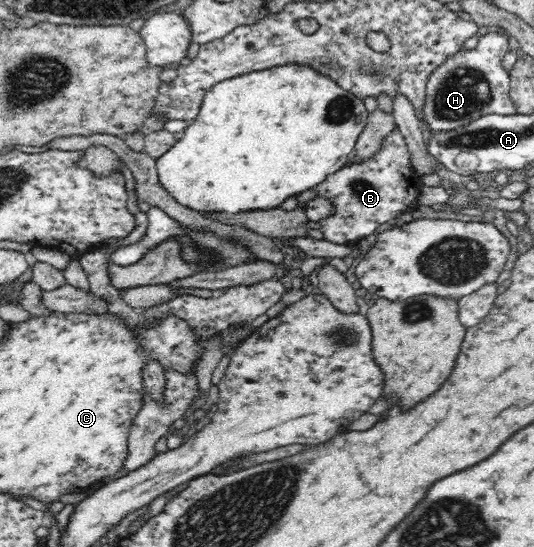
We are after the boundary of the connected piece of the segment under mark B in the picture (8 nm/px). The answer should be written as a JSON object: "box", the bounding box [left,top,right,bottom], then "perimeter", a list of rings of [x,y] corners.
{"box":[310,126,421,244],"perimeter":[[[396,126],[375,154],[344,164],[310,188],[317,197],[326,198],[333,208],[329,218],[317,222],[322,240],[335,244],[359,242],[362,237],[378,232],[397,214],[410,212],[416,207],[421,186],[420,177],[411,167],[406,140]]]}

